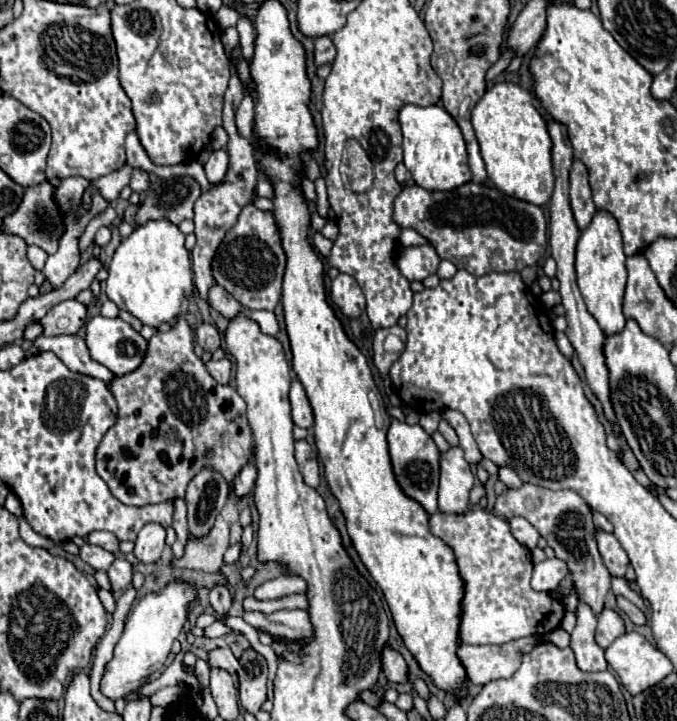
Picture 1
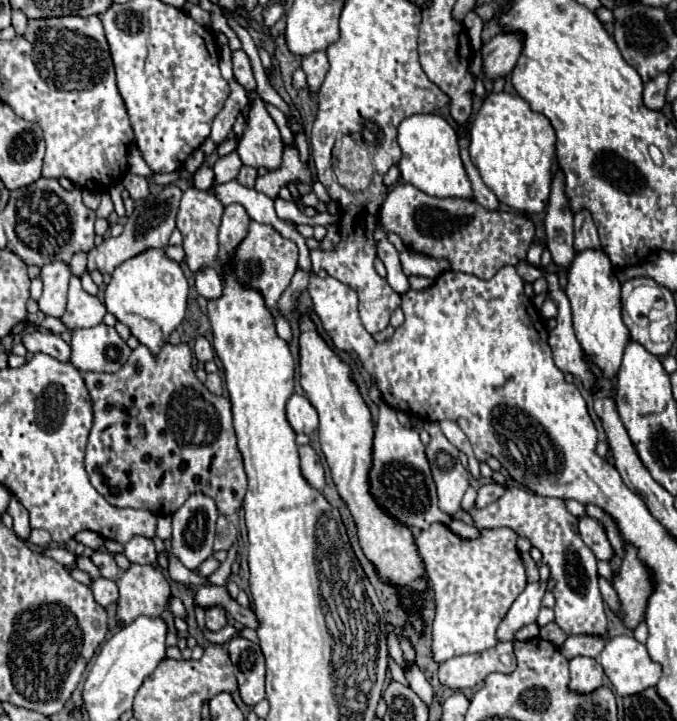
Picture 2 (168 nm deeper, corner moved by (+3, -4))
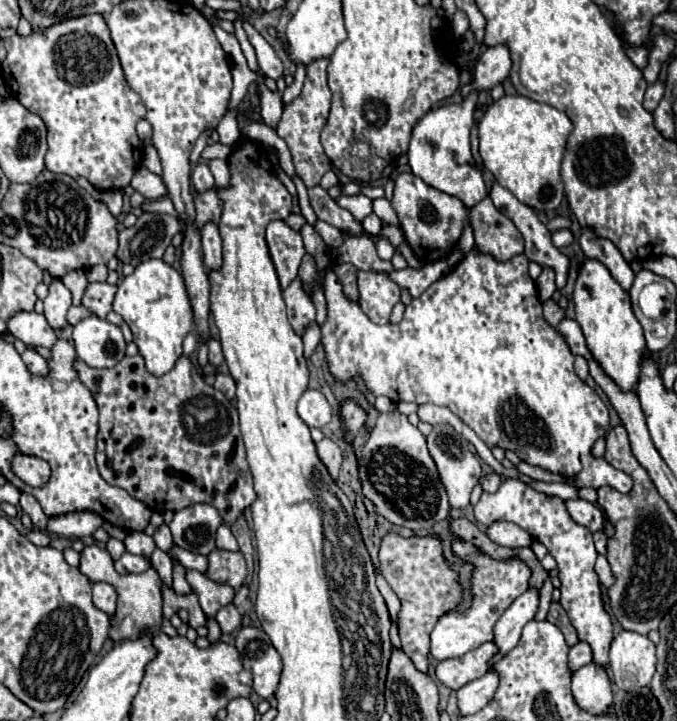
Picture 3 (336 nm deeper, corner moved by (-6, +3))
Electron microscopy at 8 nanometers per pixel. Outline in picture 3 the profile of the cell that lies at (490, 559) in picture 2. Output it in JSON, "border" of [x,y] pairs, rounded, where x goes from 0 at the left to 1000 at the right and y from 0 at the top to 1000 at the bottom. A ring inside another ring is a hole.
{"border":[[[672,746],[666,752],[666,763],[675,774],[684,779],[693,779],[699,785],[696,796],[696,840],[693,846],[666,846],[648,857],[637,877],[637,907],[643,915],[660,915],[690,907],[693,902],[702,902],[705,896],[728,888],[728,868],[734,857],[758,838],[764,827],[770,827],[781,816],[784,788],[764,771],[749,777],[731,777],[722,768],[716,768],[702,755]]]}

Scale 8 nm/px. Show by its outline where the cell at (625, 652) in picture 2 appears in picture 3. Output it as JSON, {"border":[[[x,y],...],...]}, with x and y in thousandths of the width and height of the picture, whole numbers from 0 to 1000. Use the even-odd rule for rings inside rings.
{"border":[[[920,874],[903,890],[903,918],[905,946],[917,957],[944,957],[959,951],[968,935],[968,893],[941,877]]]}

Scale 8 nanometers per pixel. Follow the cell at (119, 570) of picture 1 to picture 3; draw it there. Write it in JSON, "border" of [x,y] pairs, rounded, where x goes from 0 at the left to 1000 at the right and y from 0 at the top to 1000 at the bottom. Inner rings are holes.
{"border":[[[140,807],[137,810],[137,838],[158,849],[161,854],[170,849],[170,835],[173,835],[173,821],[164,810],[158,807]]]}

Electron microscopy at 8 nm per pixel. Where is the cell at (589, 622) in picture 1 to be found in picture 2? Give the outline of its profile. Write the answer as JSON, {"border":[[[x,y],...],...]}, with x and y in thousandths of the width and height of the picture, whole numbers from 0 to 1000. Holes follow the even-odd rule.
{"border":[[[848,911],[842,917],[842,947],[839,956],[848,961],[874,961],[889,953],[892,931],[871,911]]]}

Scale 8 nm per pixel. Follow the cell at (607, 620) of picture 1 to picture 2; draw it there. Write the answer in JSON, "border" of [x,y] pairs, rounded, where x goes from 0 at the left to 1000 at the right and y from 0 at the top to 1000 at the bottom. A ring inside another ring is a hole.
{"border":[[[845,881],[836,886],[836,892],[827,897],[830,908],[836,914],[848,911],[883,911],[886,900],[892,900],[895,886],[892,883],[869,883],[869,881]]]}

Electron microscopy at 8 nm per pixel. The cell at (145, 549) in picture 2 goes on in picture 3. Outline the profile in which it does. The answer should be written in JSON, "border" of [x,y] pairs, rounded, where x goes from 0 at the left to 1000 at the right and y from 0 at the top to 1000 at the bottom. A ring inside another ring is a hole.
{"border":[[[191,738],[182,752],[188,757],[188,766],[202,768],[202,771],[214,771],[214,774],[220,774],[226,768],[226,763],[232,760],[229,749],[214,738]]]}

